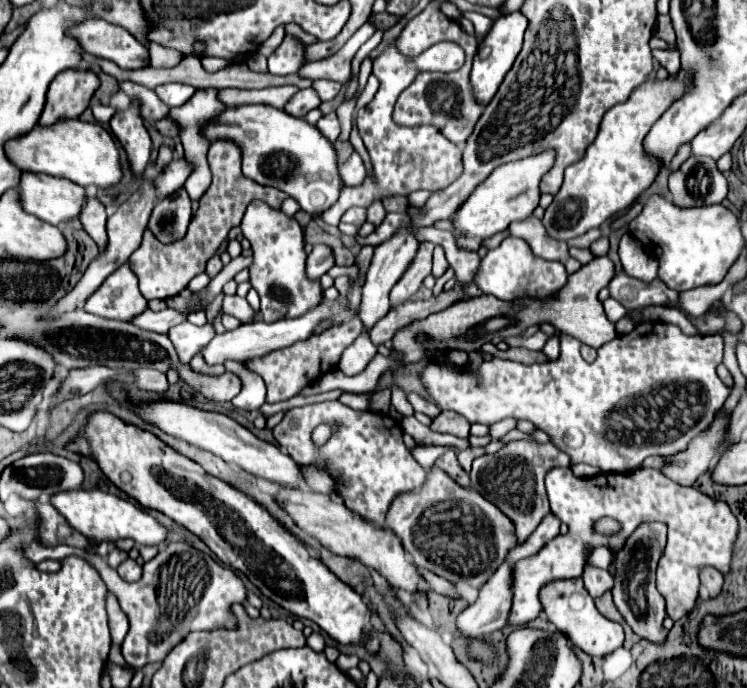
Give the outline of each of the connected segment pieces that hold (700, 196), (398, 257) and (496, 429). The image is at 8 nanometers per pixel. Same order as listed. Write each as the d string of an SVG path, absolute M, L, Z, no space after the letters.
M690 156L670 174L670 194L676 206L720 204L728 194L728 182L708 156Z
M400 230L394 238L382 242L372 256L370 268L366 272L366 282L362 286L362 304L360 304L360 314L358 318L364 322L364 328L372 328L372 324L376 324L376 320L380 320L380 316L388 314L390 310L390 302L388 302L388 294L392 290L392 286L402 278L402 274L408 270L408 266L412 264L414 256L418 250L418 242L412 234L408 234L406 230Z
M506 418L506 420L500 420L500 422L496 422L496 424L490 424L490 436L492 438L500 438L500 436L504 436L508 430L512 430L516 426L516 420L512 420L512 418Z

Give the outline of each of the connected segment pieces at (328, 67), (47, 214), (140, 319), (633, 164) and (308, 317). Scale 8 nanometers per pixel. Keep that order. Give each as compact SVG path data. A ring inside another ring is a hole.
M366 22L346 44L342 50L334 52L332 56L328 58L322 58L322 60L316 60L316 62L310 62L308 66L304 66L300 70L300 78L310 78L310 80L318 80L318 78L324 78L324 80L336 80L340 84L346 84L348 82L348 76L350 76L350 60L354 58L354 54L358 52L358 48L376 32L376 28Z
M22 172L18 190L24 212L54 226L78 218L86 200L86 190L82 186L64 178L36 176L36 172Z
M166 308L162 312L152 312L152 310L144 310L140 316L132 318L130 322L136 324L138 328L144 328L148 332L158 332L158 334L168 334L168 330L180 322L184 322L186 316L172 310L172 308Z
M680 68L676 74L670 74L664 80L658 78L650 78L644 84L640 84L638 88L632 90L630 98L622 104L616 104L614 108L610 108L600 124L600 132L596 136L596 140L588 146L584 158L572 166L568 166L564 170L564 184L558 190L558 194L554 196L552 204L546 208L544 220L542 224L546 226L548 234L556 240L568 240L568 238L576 238L580 234L584 234L590 228L598 228L602 222L612 220L614 216L618 216L622 210L626 210L658 176L662 164L660 160L652 160L652 156L648 156L648 152L644 152L644 138L650 132L652 124L666 112L666 108L670 108L672 102L682 100L684 94L688 94L692 90L692 82L690 82L690 72Z
M324 302L320 304L318 308L310 310L308 314L300 316L300 318L286 318L286 320L278 320L278 322L254 322L254 324L240 324L236 330L226 330L222 334L216 334L214 340L210 344L206 344L200 354L204 356L204 362L206 364L224 364L226 360L238 360L238 362L246 362L250 358L260 358L272 350L278 350L278 348L286 348L286 346L292 346L294 342L298 340L306 340L312 330L318 326L320 320L328 318L332 314L330 306Z

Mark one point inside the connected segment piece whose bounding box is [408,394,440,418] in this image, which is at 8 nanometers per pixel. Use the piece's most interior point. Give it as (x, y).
(426, 407)

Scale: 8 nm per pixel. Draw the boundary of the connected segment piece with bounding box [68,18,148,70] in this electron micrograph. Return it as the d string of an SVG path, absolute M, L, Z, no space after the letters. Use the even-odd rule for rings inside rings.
M88 18L74 28L68 36L78 40L80 48L98 58L108 58L124 70L144 68L148 64L148 50L126 28L110 24L100 18Z

